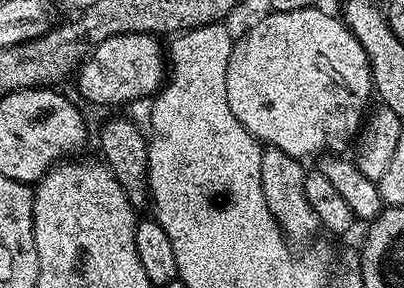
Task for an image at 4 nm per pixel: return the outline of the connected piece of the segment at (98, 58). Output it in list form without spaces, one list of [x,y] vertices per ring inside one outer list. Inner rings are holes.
[[[122,33],[94,46],[77,70],[80,95],[95,105],[119,105],[122,101],[139,101],[142,97],[154,98],[165,80],[165,49],[159,46],[159,41],[158,36],[150,33]]]

